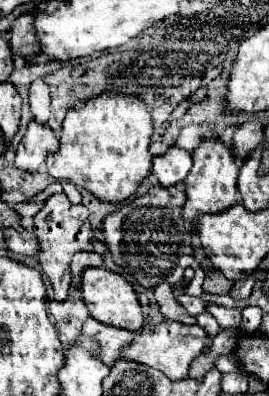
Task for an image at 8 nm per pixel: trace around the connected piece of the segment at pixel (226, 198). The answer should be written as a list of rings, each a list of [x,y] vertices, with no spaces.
[[[204,139],[200,147],[194,151],[194,165],[190,175],[184,179],[186,187],[186,203],[182,209],[182,219],[190,221],[192,227],[196,227],[196,219],[202,213],[222,213],[224,209],[230,209],[238,203],[238,189],[236,179],[240,167],[236,165],[236,159],[230,151],[230,145],[222,145],[216,139]]]

